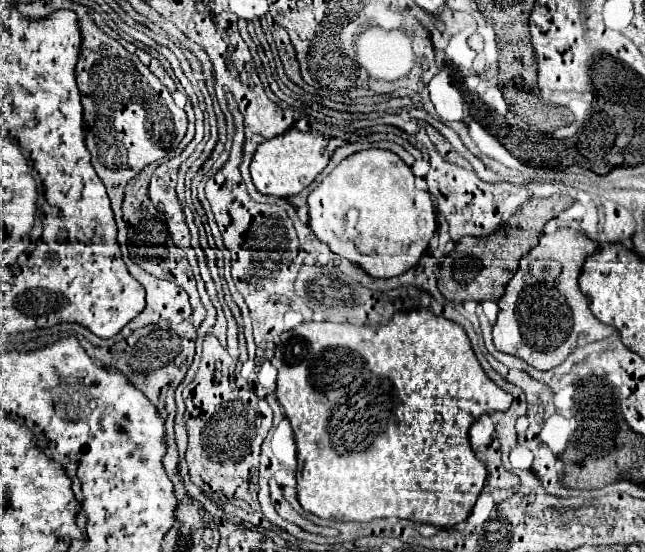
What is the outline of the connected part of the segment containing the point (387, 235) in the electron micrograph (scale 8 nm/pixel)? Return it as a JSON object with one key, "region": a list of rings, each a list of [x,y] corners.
{"region":[[[365,149],[349,155],[309,193],[307,203],[313,233],[327,243],[333,253],[357,263],[373,277],[395,277],[417,265],[437,227],[429,191],[417,189],[411,167],[405,165],[399,155],[387,149]]]}

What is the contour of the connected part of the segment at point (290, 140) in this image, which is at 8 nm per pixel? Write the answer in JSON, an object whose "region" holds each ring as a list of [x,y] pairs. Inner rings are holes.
{"region":[[[289,129],[287,133],[277,135],[257,147],[251,161],[251,177],[257,191],[287,199],[309,187],[311,181],[327,167],[327,163],[329,153],[325,137],[313,137],[311,133]]]}

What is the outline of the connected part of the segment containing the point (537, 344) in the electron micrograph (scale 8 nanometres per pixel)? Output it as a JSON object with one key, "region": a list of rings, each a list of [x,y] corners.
{"region":[[[561,227],[553,235],[541,235],[537,247],[531,249],[519,261],[519,271],[509,281],[509,285],[505,289],[505,295],[497,301],[499,303],[499,313],[497,313],[497,323],[493,327],[493,343],[499,351],[517,355],[523,361],[531,363],[535,369],[547,371],[547,369],[553,369],[553,367],[561,365],[575,347],[607,339],[609,335],[615,333],[615,327],[609,327],[609,325],[601,323],[591,313],[591,309],[587,305],[587,299],[579,289],[579,273],[583,271],[585,255],[593,253],[597,247],[599,245],[593,239],[589,239],[583,231],[577,231],[577,229],[571,229],[571,227]]]}

